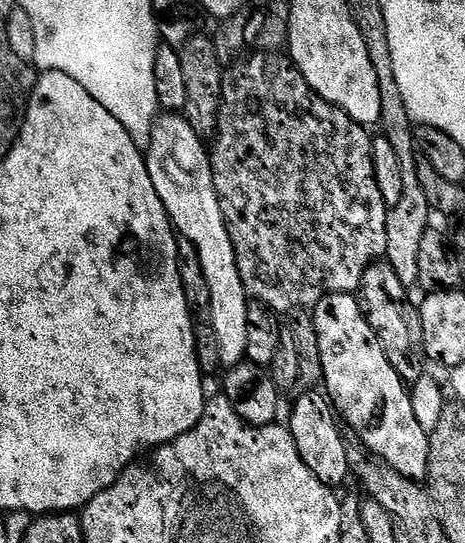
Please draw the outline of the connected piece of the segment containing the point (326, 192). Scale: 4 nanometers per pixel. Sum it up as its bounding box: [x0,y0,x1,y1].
[210,60,390,313]

